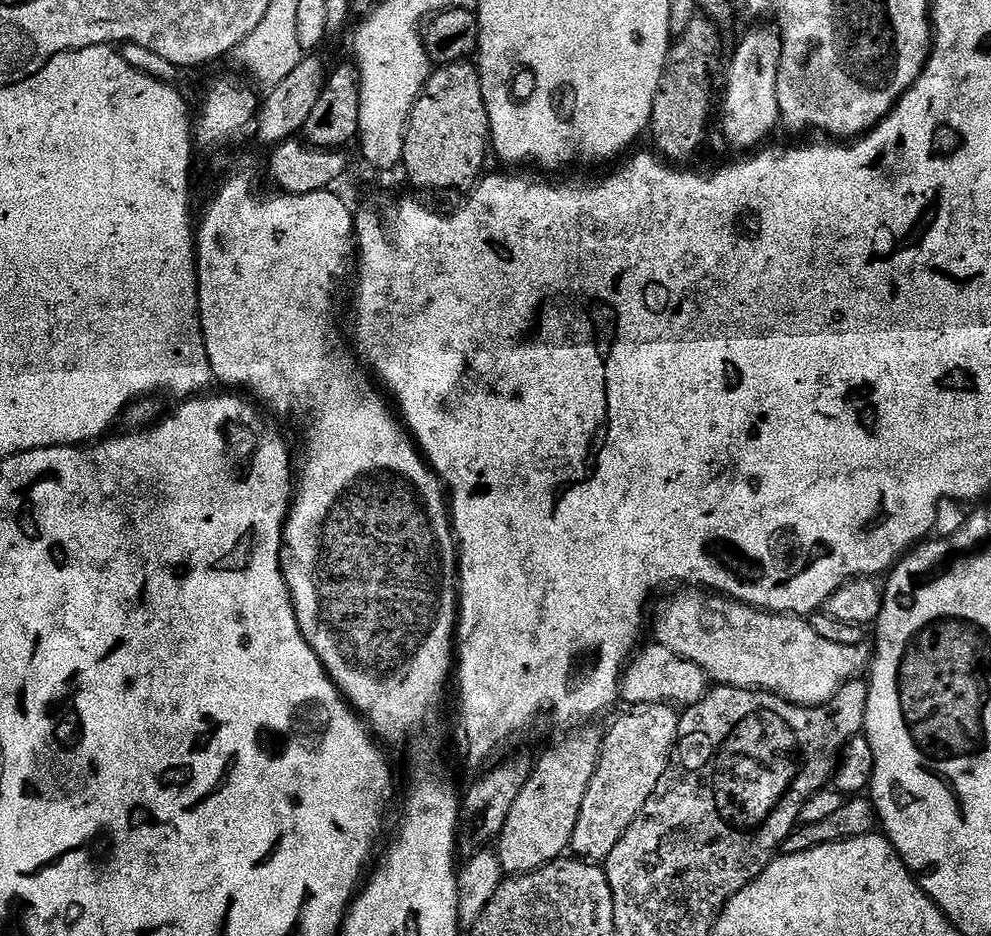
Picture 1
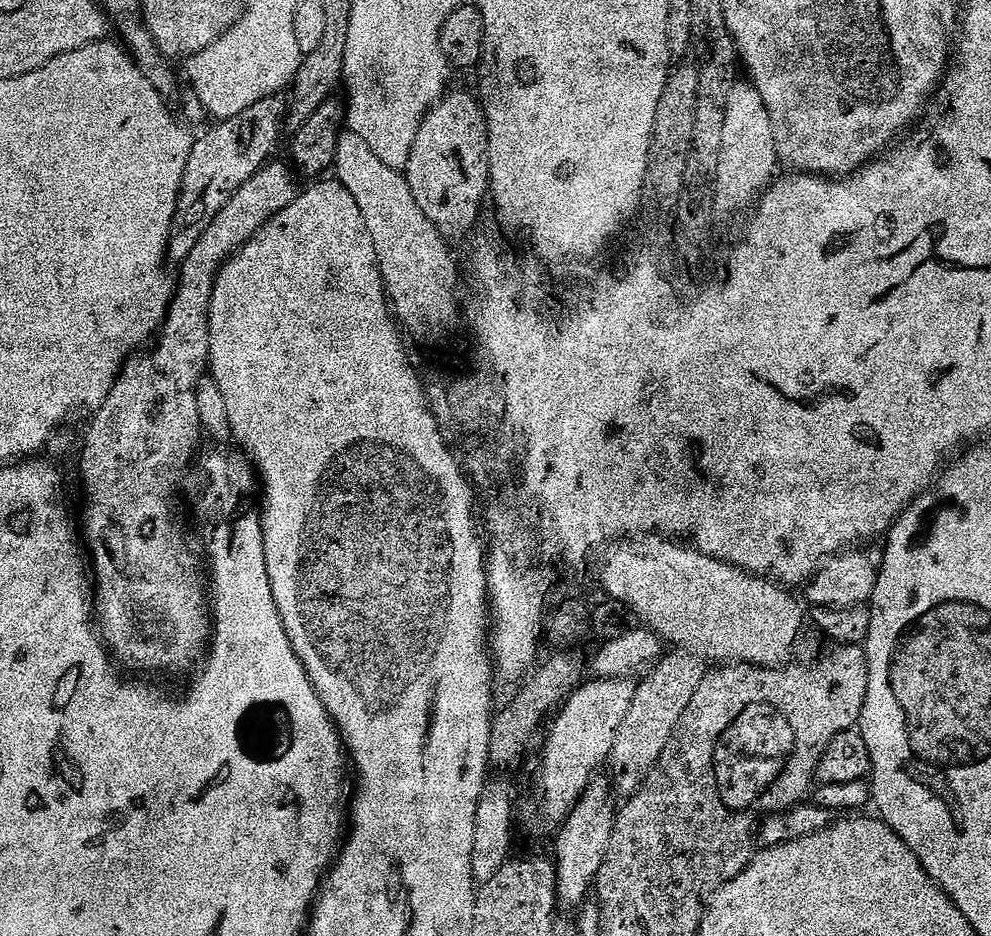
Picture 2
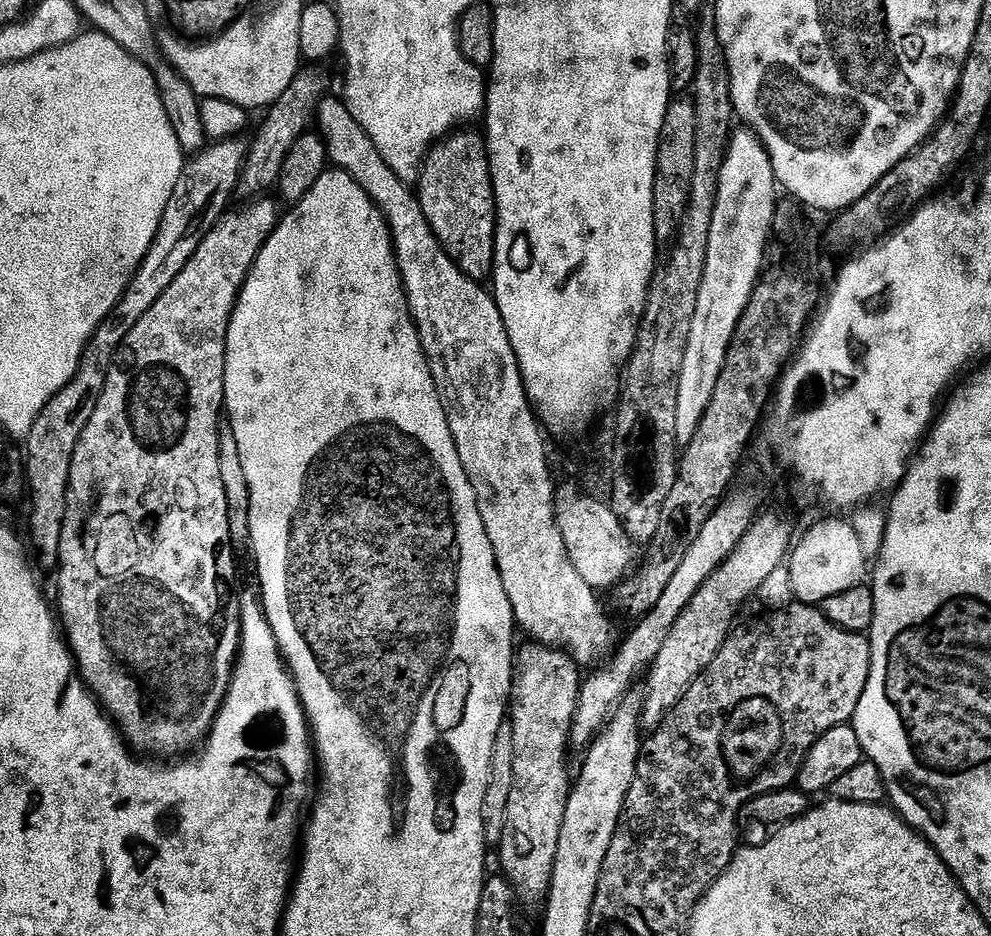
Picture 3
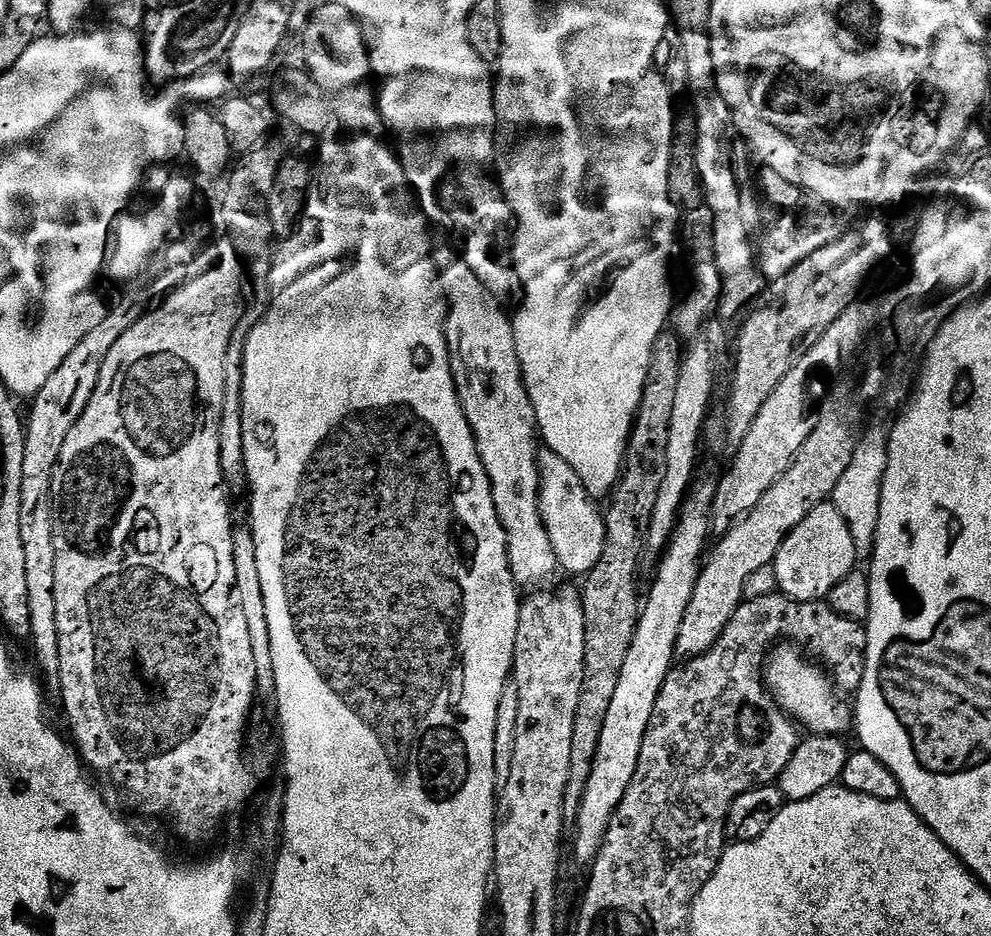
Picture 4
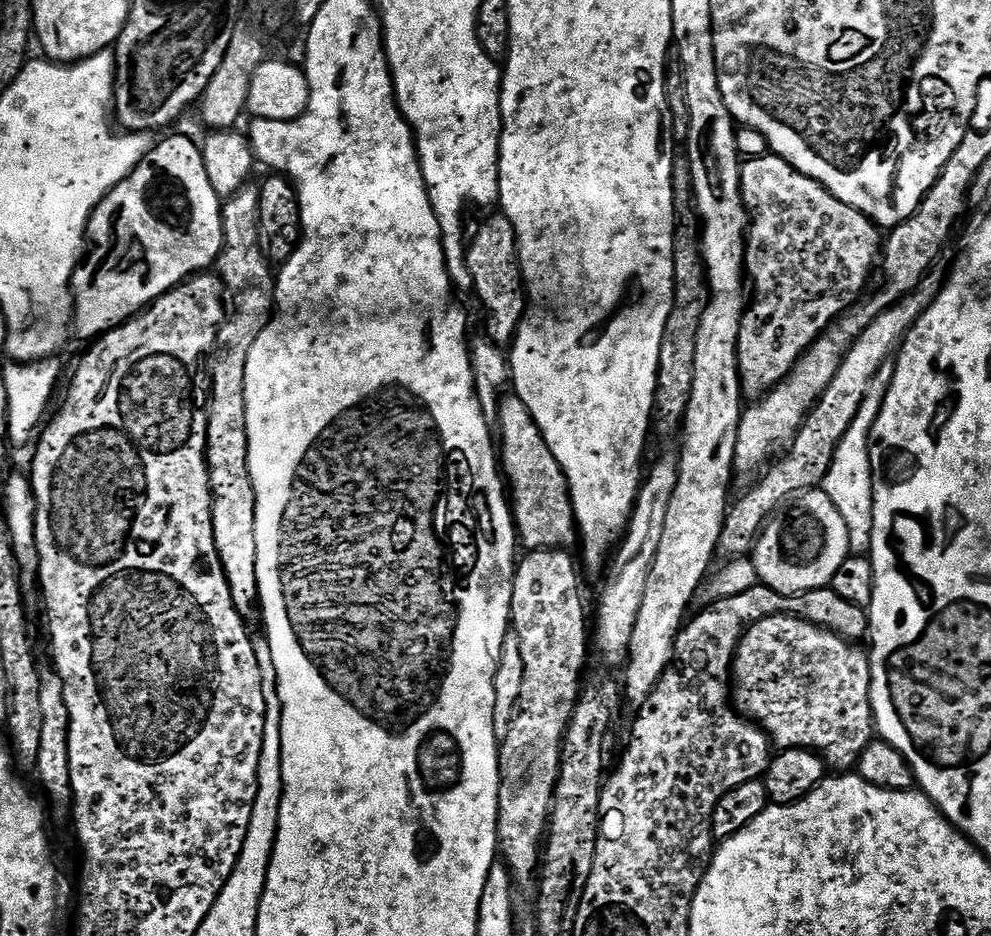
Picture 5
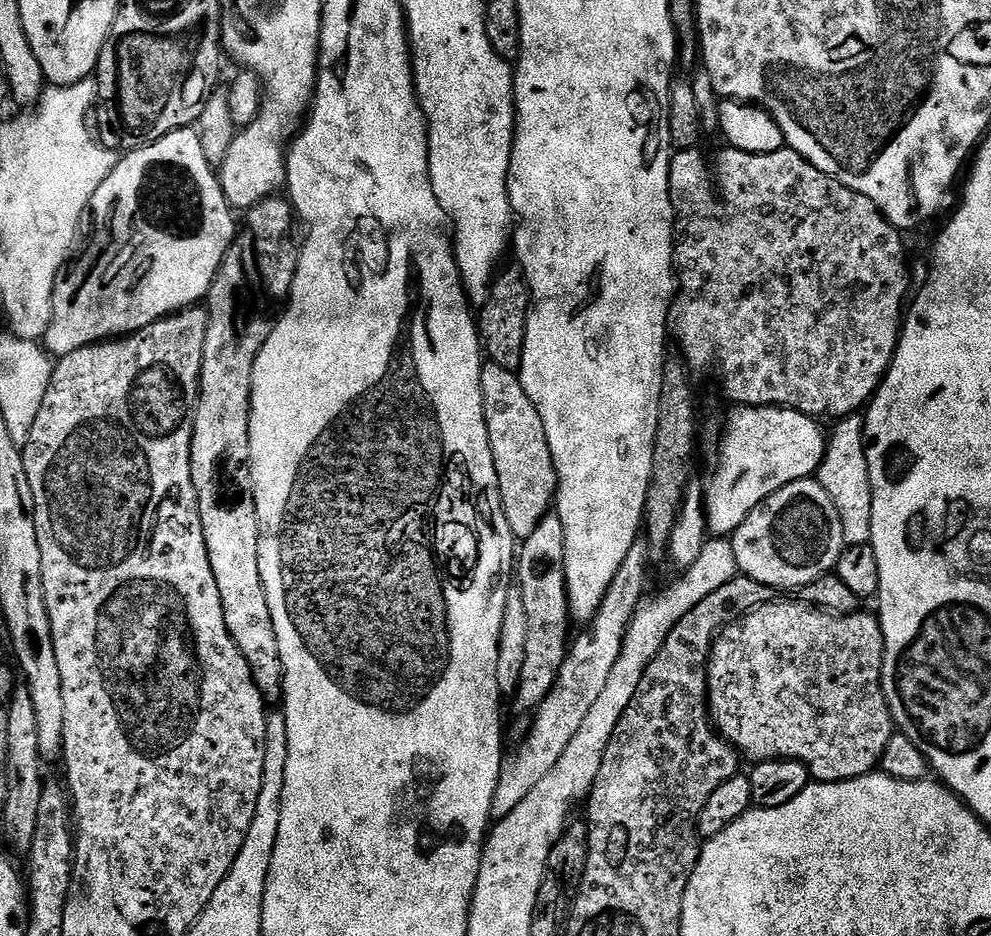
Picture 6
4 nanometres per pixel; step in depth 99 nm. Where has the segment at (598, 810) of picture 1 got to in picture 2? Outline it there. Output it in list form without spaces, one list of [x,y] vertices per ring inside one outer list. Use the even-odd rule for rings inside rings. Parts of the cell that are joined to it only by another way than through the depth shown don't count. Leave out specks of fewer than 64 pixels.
[[[672,650],[669,656],[668,653],[661,655],[656,661],[651,671],[647,673],[648,680],[641,679],[637,683],[634,702],[630,702],[630,710],[626,710],[626,718],[622,721],[622,726],[618,726],[618,738],[614,742],[610,761],[610,768],[616,771],[614,788],[619,795],[621,792],[621,797],[633,796],[643,786],[650,770],[654,770],[682,714],[686,714],[686,706],[690,706],[690,698],[694,698],[694,690],[702,686],[705,671],[705,661],[699,656],[695,656],[692,652]]]

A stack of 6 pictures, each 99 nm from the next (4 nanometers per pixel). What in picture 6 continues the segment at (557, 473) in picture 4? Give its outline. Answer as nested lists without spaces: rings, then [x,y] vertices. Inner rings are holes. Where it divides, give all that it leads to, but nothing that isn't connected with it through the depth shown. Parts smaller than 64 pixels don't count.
[[[491,362],[482,367],[482,402],[486,430],[490,434],[490,450],[494,454],[494,470],[498,474],[502,510],[513,537],[523,542],[530,538],[530,534],[534,534],[534,530],[538,530],[538,522],[553,511],[556,498],[556,467],[550,454],[550,442],[546,438],[546,426],[542,426],[542,418],[538,410],[534,410],[534,402],[526,398],[526,390],[522,390],[519,375]]]

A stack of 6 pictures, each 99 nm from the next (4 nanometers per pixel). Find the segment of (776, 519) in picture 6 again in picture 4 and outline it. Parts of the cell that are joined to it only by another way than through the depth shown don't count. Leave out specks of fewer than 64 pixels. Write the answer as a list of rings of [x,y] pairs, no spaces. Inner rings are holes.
[[[825,502],[814,506],[794,530],[782,542],[774,561],[776,568],[775,587],[791,600],[823,601],[830,590],[846,574],[850,574],[858,563],[856,543],[850,538],[850,526],[846,526],[846,518],[836,509],[836,505]]]

